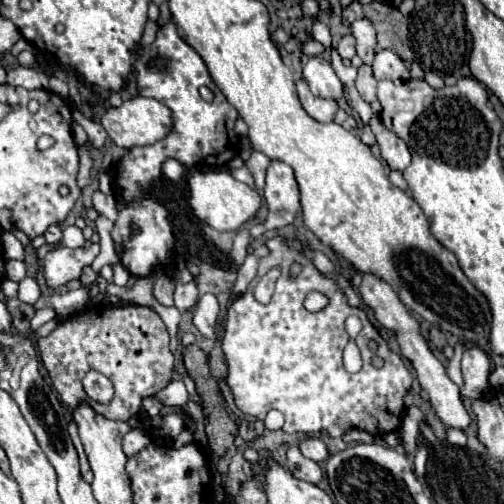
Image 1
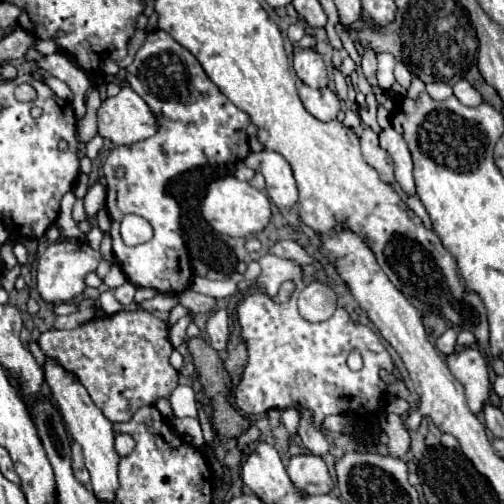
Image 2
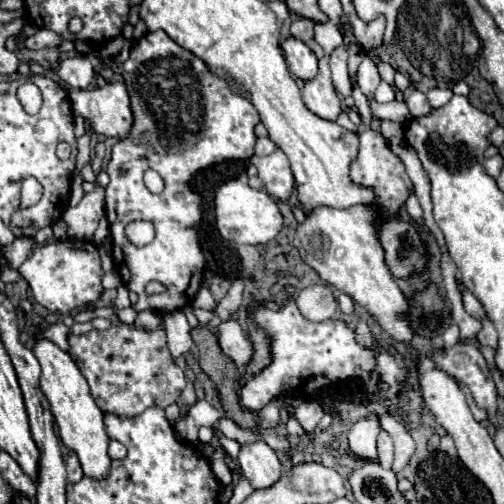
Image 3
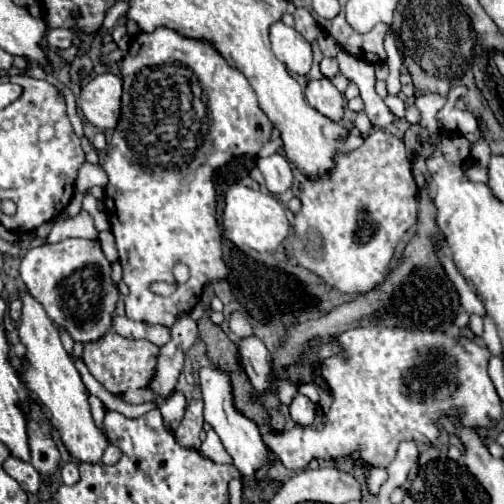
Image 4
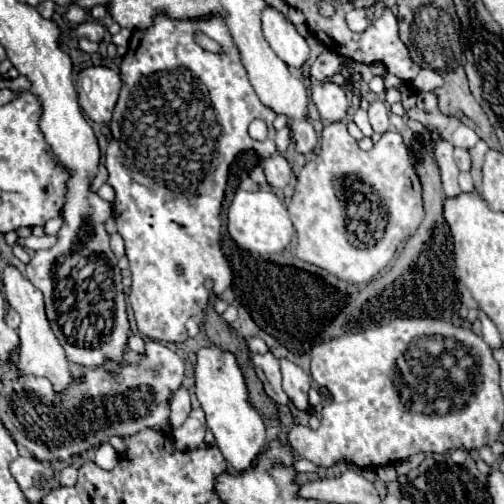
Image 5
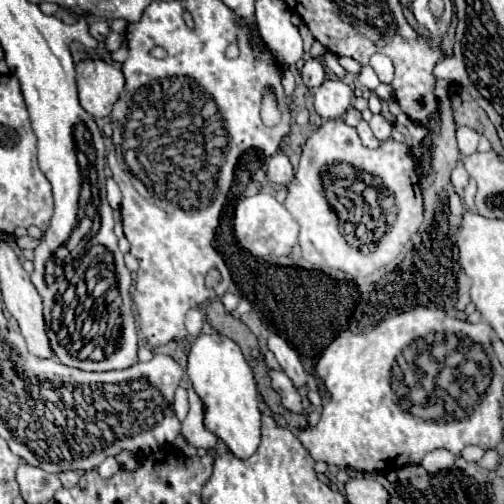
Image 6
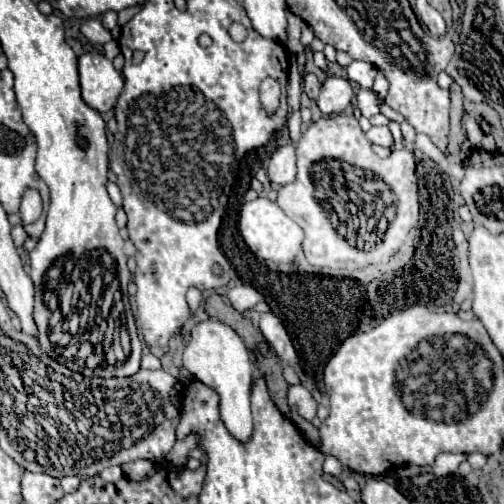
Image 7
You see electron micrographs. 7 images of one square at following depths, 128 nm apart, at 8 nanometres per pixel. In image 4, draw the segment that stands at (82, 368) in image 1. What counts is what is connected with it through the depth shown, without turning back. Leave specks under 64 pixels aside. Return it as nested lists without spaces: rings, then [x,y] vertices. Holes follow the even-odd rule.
[[[108,332],[102,340],[90,342],[84,346],[84,364],[88,366],[90,374],[104,384],[104,388],[112,394],[120,394],[122,400],[130,404],[142,404],[142,402],[156,402],[162,404],[164,398],[156,396],[148,384],[154,374],[156,358],[158,358],[158,346],[154,346],[148,340],[128,340],[118,336],[116,332]]]

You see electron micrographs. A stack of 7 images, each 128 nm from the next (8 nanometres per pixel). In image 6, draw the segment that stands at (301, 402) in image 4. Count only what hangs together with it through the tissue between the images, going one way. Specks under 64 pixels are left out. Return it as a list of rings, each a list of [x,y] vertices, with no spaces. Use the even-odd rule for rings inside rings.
[[[270,332],[270,336],[268,336],[268,348],[276,356],[276,360],[280,362],[280,366],[284,368],[284,374],[288,378],[292,378],[292,382],[296,384],[296,388],[300,388],[302,384],[306,384],[306,372],[304,372],[304,366],[302,366],[298,354],[278,334]]]

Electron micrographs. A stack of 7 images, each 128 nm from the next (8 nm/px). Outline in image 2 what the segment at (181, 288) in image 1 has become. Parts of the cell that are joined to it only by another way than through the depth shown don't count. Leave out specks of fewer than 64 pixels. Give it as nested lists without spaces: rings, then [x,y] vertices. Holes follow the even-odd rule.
[[[184,316],[184,318],[180,318],[176,324],[170,326],[168,338],[170,338],[170,344],[172,344],[174,348],[178,348],[180,344],[184,344],[184,340],[186,340],[186,326],[190,324],[190,320],[192,320],[192,316]]]

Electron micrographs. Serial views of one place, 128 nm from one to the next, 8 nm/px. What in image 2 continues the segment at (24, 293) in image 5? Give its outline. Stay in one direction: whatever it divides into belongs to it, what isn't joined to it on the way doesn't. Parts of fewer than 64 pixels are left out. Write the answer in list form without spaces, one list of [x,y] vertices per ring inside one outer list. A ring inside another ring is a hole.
[[[48,356],[44,362],[44,378],[52,390],[52,400],[54,400],[56,408],[60,410],[70,436],[74,438],[74,442],[78,442],[82,446],[84,464],[86,464],[86,470],[90,472],[94,494],[98,496],[98,500],[112,502],[114,494],[118,490],[118,462],[120,462],[120,456],[114,450],[112,422],[100,412],[100,408],[96,408],[96,404],[88,396],[88,390],[76,380],[76,376],[72,376],[72,372],[64,370],[56,360],[52,360]]]

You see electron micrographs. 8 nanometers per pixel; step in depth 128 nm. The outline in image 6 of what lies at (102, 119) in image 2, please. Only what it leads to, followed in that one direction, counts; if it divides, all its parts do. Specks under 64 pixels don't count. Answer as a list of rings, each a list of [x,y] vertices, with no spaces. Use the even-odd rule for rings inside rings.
[[[104,60],[78,62],[76,82],[78,82],[80,106],[94,118],[110,116],[112,104],[124,90],[122,70]]]

